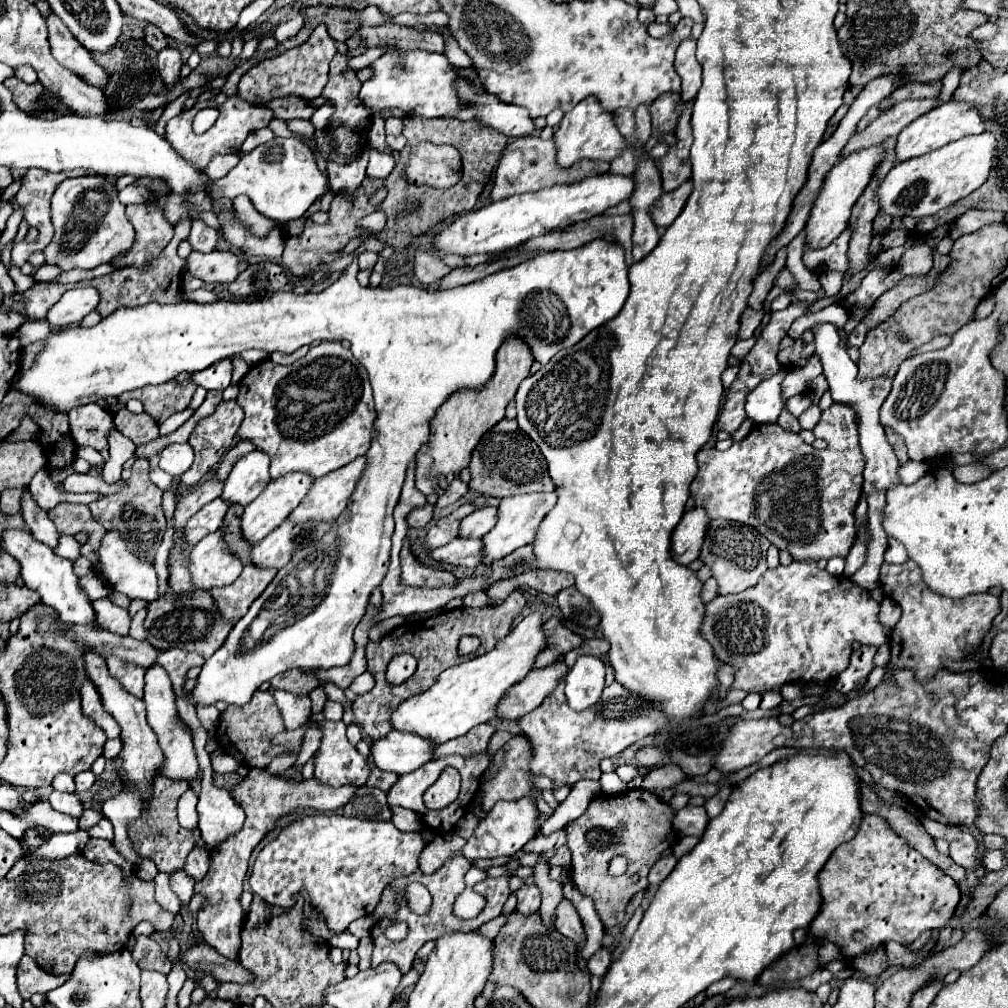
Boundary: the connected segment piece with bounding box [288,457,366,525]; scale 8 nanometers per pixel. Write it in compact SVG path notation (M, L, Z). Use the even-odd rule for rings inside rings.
M358 457L342 469L316 479L288 519L296 525L306 521L334 521L344 511L350 493L362 475L364 461L366 457Z

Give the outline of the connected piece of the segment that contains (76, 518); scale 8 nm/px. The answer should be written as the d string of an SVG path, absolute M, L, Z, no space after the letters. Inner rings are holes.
M62 503L54 511L50 511L48 517L54 521L58 533L66 533L66 535L76 535L80 531L88 533L88 543L84 545L82 555L86 559L90 559L96 567L96 563L98 563L98 557L96 557L98 555L98 545L100 545L102 535L106 533L106 529L92 519L90 509L84 507L84 505Z

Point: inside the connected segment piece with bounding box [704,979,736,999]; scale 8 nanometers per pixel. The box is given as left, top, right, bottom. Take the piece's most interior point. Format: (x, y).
(722, 986)

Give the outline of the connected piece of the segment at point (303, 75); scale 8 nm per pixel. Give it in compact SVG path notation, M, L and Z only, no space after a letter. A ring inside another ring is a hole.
M316 27L316 31L312 31L312 35L308 37L308 41L296 49L290 49L286 53L282 53L280 57L274 59L266 59L260 65L256 65L254 69L250 69L238 83L238 97L252 103L252 105L266 105L268 101L280 99L280 97L288 97L288 95L296 95L300 99L316 99L322 95L322 89L328 83L328 65L332 61L332 57L336 55L336 43L330 39L326 27ZM258 93L270 93L264 97L258 97Z

